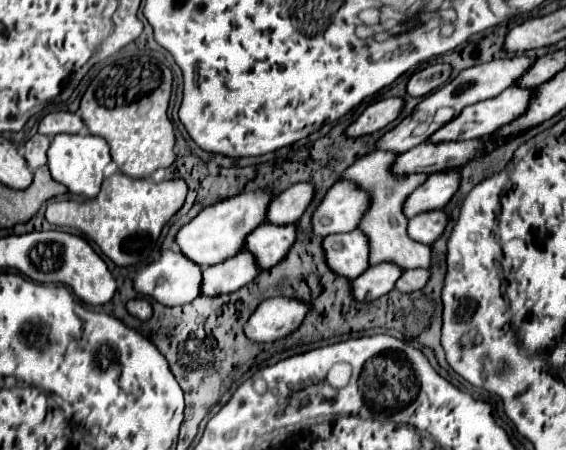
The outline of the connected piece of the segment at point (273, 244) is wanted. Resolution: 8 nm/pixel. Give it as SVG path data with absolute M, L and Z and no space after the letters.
M262 223L244 239L242 251L252 253L260 271L266 271L286 255L294 239L294 225L278 227L272 223Z

